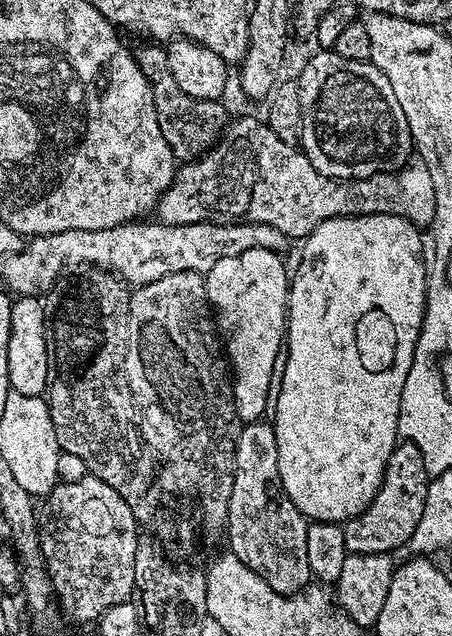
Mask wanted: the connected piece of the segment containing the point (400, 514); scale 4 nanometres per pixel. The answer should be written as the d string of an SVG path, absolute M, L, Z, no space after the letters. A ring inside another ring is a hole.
M407 441L397 442L390 453L390 461L384 470L382 485L370 501L370 505L362 513L343 524L346 537L346 549L354 555L370 553L396 553L410 541L414 529L418 529L418 521L422 521L422 509L426 509L426 493L430 476L426 469L426 461L422 461L422 453L418 453L418 445Z

